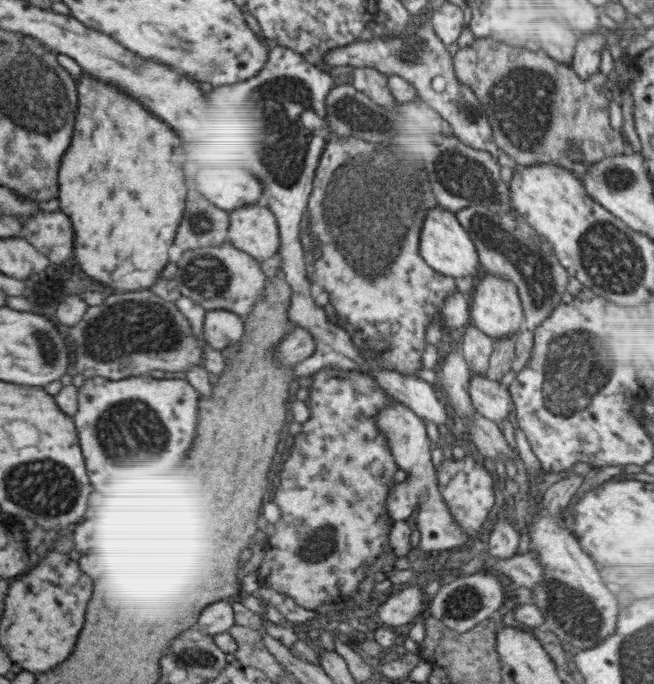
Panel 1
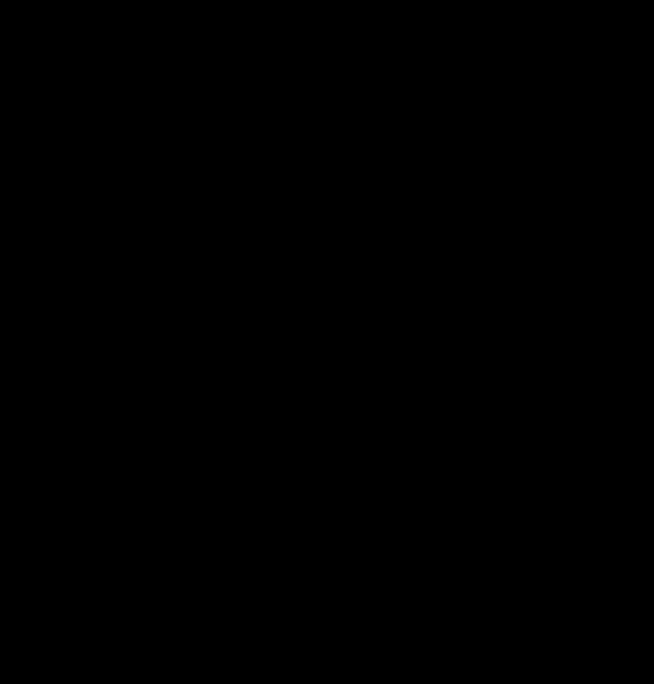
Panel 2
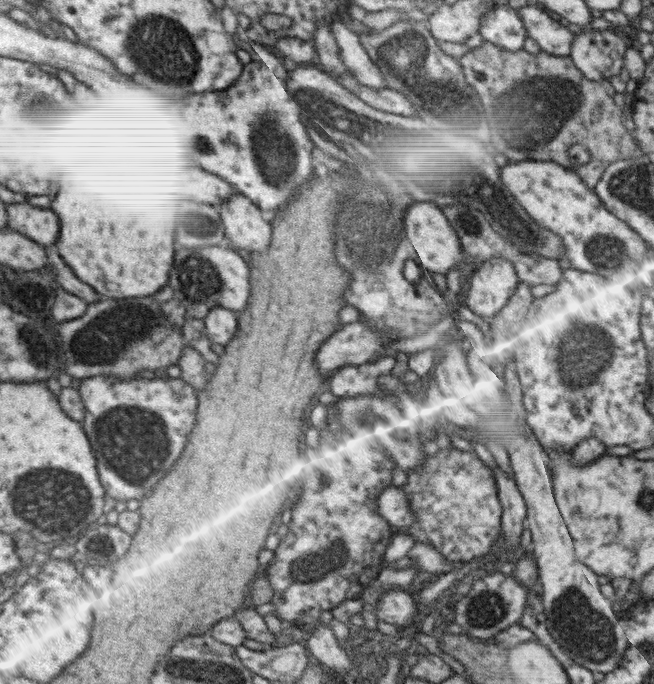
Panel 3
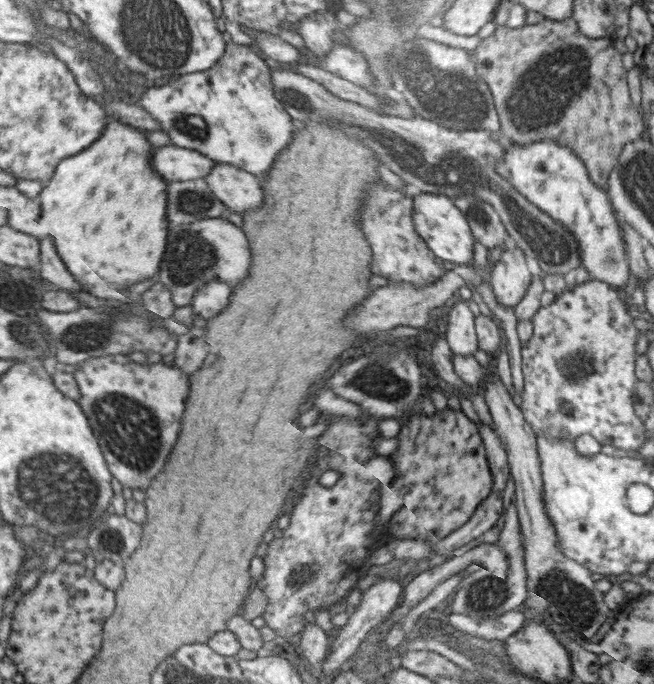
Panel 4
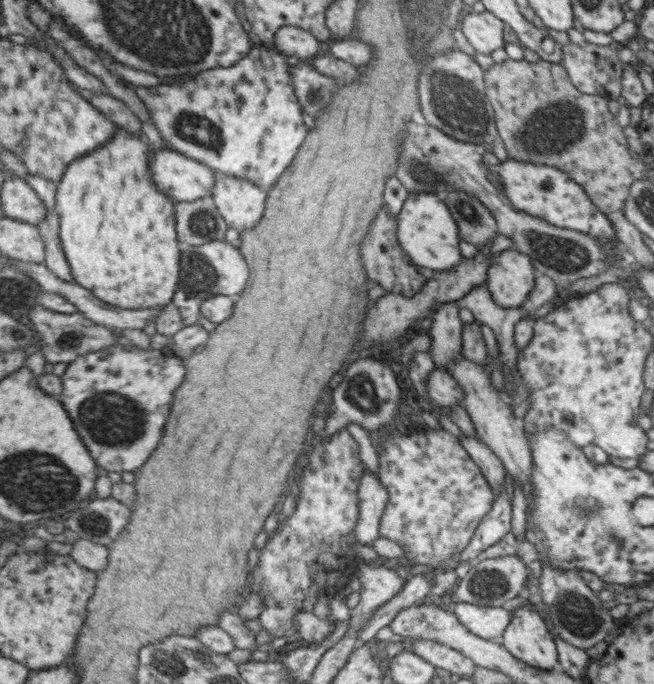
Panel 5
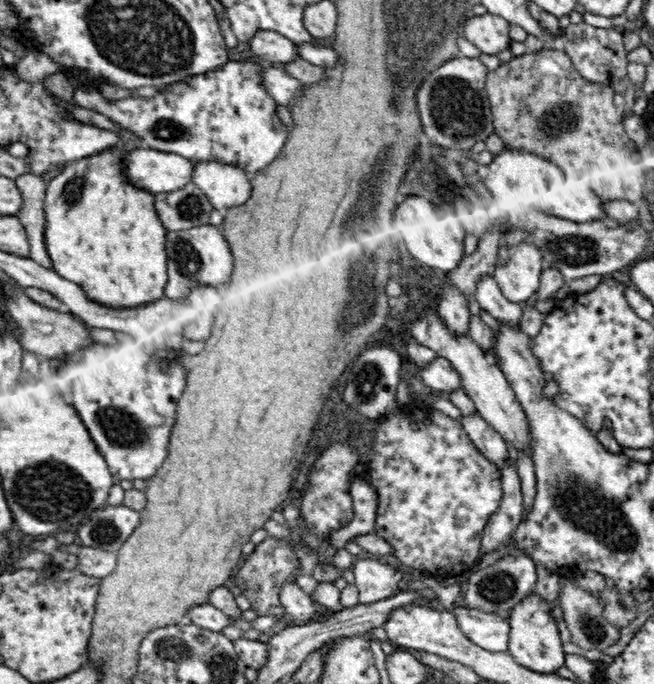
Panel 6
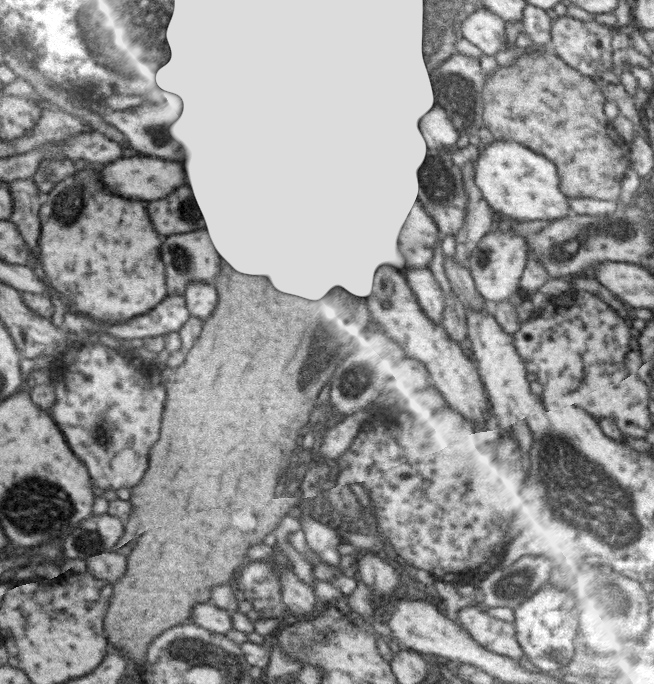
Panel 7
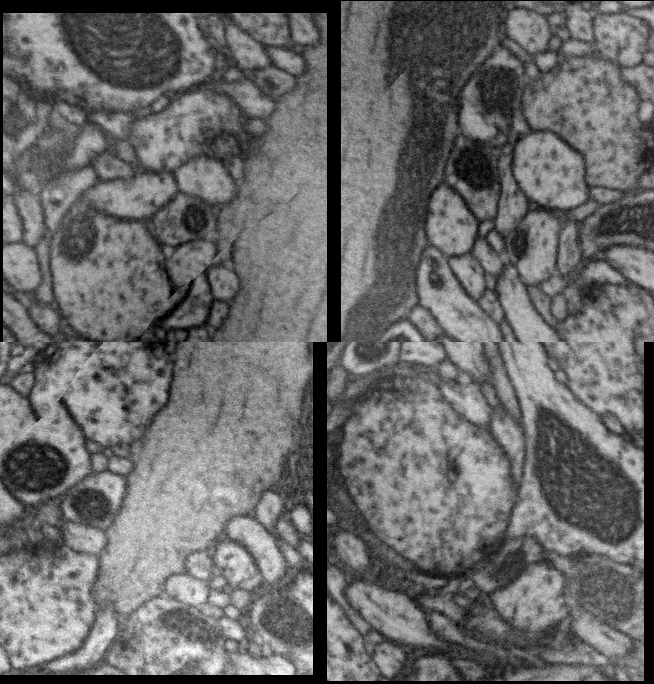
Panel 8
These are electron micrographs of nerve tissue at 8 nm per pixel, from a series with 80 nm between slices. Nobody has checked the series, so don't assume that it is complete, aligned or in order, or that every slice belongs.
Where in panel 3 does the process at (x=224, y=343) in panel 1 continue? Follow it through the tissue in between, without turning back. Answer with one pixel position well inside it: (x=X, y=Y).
(x=219, y=325)

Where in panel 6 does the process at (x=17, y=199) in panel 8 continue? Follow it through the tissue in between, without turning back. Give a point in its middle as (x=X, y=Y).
(x=32, y=187)

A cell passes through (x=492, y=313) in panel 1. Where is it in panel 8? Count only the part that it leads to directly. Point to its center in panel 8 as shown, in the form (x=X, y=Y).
(x=532, y=248)

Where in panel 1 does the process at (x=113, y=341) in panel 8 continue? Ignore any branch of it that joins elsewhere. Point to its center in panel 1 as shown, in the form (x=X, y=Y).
(x=121, y=183)

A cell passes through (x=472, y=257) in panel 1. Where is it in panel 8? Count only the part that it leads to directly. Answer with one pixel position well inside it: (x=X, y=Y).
(x=449, y=225)

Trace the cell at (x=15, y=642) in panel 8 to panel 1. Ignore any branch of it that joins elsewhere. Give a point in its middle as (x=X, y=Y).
(x=44, y=611)

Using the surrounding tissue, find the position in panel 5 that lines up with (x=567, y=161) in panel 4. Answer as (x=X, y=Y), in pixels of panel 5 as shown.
(x=571, y=188)

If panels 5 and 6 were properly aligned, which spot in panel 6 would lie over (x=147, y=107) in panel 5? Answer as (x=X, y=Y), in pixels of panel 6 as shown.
(x=136, y=115)

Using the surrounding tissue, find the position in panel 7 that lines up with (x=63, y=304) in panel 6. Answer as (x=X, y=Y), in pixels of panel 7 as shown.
(x=60, y=311)

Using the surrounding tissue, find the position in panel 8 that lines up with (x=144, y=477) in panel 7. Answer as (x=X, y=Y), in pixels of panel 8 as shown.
(x=148, y=437)

